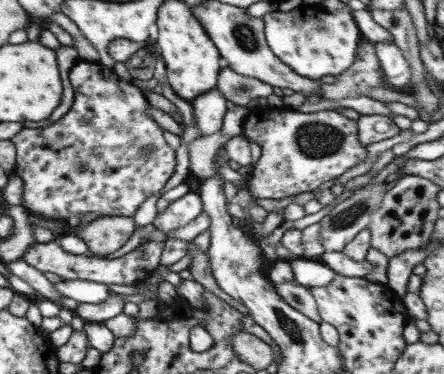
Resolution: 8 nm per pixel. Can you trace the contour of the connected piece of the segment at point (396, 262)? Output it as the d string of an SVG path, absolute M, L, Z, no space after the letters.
M425 247L417 248L414 250L407 250L395 258L391 258L388 263L388 285L389 289L399 296L405 296L409 277L411 277L412 269L424 263L427 254Z

